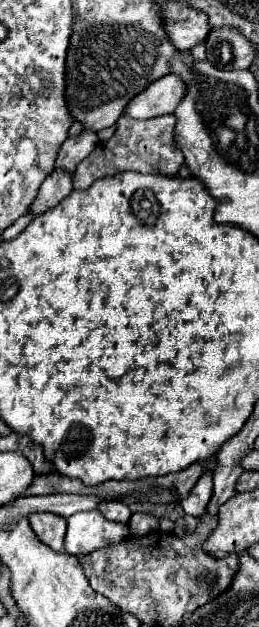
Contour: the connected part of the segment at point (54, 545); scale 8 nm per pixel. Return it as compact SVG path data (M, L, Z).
M37 513L29 515L31 529L35 531L37 539L51 547L53 551L63 551L63 539L65 539L65 519L61 515L49 515L49 513Z

